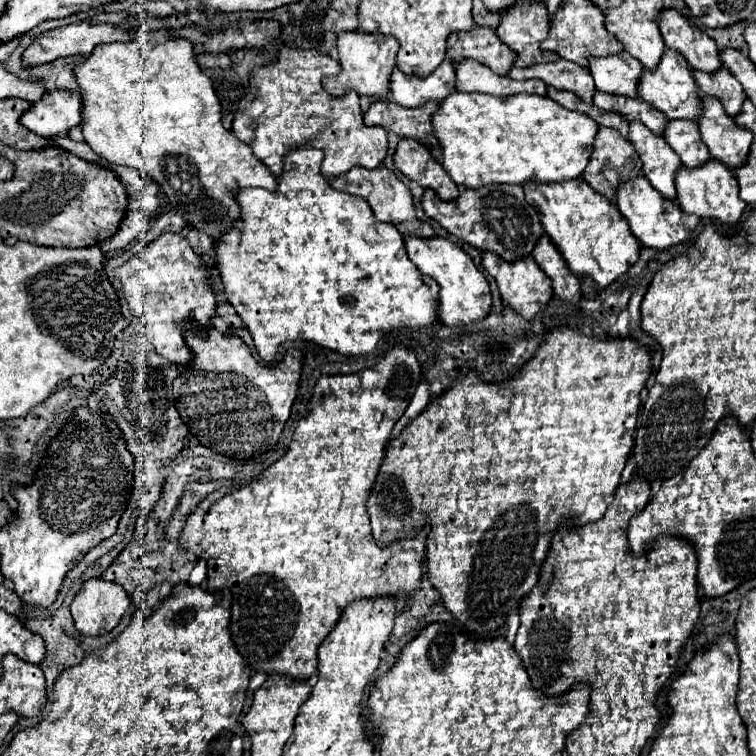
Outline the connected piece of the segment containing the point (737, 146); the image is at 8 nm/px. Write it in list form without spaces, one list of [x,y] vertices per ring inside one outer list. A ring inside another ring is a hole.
[[[701,91],[699,97],[703,101],[703,113],[697,123],[703,143],[715,161],[721,161],[731,171],[737,171],[749,157],[749,147],[753,143],[751,131],[739,129],[715,97]]]

